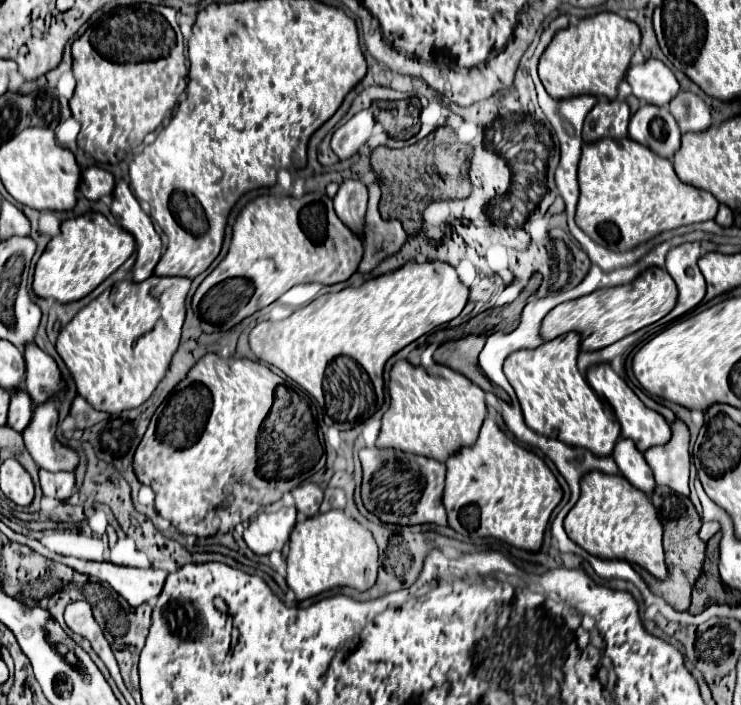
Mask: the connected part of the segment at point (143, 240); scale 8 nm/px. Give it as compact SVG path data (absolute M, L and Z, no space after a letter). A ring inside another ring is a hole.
M123 180L117 182L117 186L115 186L113 202L111 202L111 214L117 218L117 224L121 228L125 228L127 232L133 234L133 238L137 242L137 260L135 260L135 266L133 266L133 280L135 282L147 280L153 274L153 268L157 266L157 262L161 258L161 238L159 238L159 234L153 228L153 220L141 210L139 200L133 196L129 184L125 184Z

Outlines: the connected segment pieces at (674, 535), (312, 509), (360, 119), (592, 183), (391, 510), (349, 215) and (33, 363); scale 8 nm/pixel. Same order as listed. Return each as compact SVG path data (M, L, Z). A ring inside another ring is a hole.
M657 486L651 498L655 500L653 506L659 508L657 516L665 528L663 546L665 546L665 564L669 568L669 576L665 580L657 580L645 570L641 570L639 576L643 576L643 580L647 582L647 586L651 588L655 596L661 596L671 608L675 608L677 612L683 612L691 604L691 588L701 574L701 566L705 558L705 542L697 536L701 528L701 518L687 496L681 496L677 492L663 492L663 486Z
M303 484L295 490L291 490L291 494L295 498L297 512L301 512L303 516L311 518L319 512L319 504L323 500L323 490L317 484Z
M371 110L357 112L349 122L345 122L341 128L335 130L335 134L331 138L333 152L341 160L355 156L359 152L359 148L367 142L373 126L375 126L375 120L373 120Z
M603 138L583 144L579 186L581 196L575 222L591 240L613 252L627 252L661 232L711 220L719 208L711 192L683 184L669 160L655 156L655 152L635 144L631 138Z
M361 448L359 460L363 468L361 500L365 508L385 524L415 526L437 524L447 526L447 514L443 508L443 482L445 464L433 458L407 454L393 448Z
M345 180L333 198L335 214L343 224L359 238L365 234L365 212L367 212L367 188L361 180Z
M25 344L23 358L25 358L25 368L27 368L23 386L27 388L33 402L43 400L43 390L53 396L61 394L65 384L61 380L61 372L55 360L49 354L45 354L35 344Z

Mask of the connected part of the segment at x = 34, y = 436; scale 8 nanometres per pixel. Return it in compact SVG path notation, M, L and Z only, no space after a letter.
M49 398L41 404L33 404L31 422L21 432L25 448L29 450L31 458L39 468L51 472L59 472L59 470L73 472L79 462L79 456L71 448L57 442L55 428L57 428L55 398Z

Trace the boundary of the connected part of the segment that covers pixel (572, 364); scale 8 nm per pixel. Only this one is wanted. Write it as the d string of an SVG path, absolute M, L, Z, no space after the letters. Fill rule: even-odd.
M577 332L563 334L535 350L513 352L503 366L503 372L513 386L523 410L525 424L545 438L561 440L567 446L591 450L595 456L609 456L621 434L621 426L611 412L611 406L601 400L577 370L581 338Z

